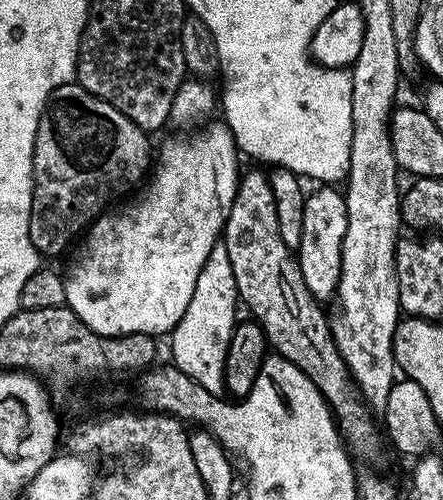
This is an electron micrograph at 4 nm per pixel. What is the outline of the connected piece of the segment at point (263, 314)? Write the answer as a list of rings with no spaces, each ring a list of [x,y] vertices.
[[[251,169],[240,176],[233,207],[229,211],[227,222],[223,225],[221,243],[225,251],[229,251],[229,264],[233,266],[233,279],[237,283],[239,301],[247,304],[247,309],[251,312],[248,314],[263,328],[268,346],[278,356],[289,359],[289,363],[300,369],[317,387],[317,391],[321,391],[321,395],[331,407],[335,424],[339,426],[340,434],[351,455],[358,460],[360,457],[363,461],[379,460],[383,455],[384,440],[381,438],[380,430],[379,433],[375,430],[375,421],[371,418],[372,410],[367,402],[361,399],[361,394],[355,388],[355,382],[347,371],[347,364],[337,351],[328,314],[323,314],[324,308],[315,300],[309,287],[305,287],[305,279],[301,279],[301,267],[296,254],[289,247],[285,247],[281,239],[281,231],[277,228],[277,207],[273,204],[271,179],[266,172]]]

